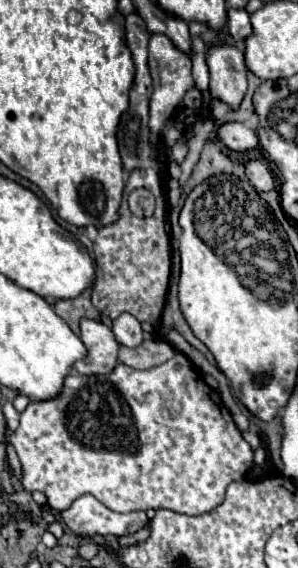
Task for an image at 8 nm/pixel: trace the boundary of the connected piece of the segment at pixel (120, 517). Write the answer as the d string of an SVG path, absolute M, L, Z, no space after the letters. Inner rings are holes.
M92 494L80 496L68 510L62 512L62 518L74 534L82 536L130 536L148 524L148 516L144 512L118 514L106 508Z

